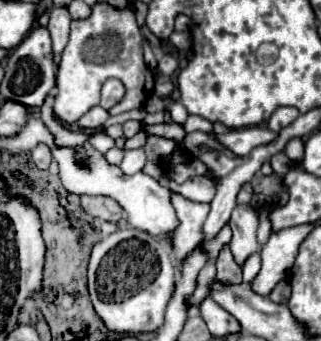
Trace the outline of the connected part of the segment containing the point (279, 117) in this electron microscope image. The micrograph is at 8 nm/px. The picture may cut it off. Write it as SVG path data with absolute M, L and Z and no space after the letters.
M279 107L271 119L269 119L269 129L271 131L281 131L283 127L287 127L291 121L295 121L295 117L299 117L299 109L295 107Z

